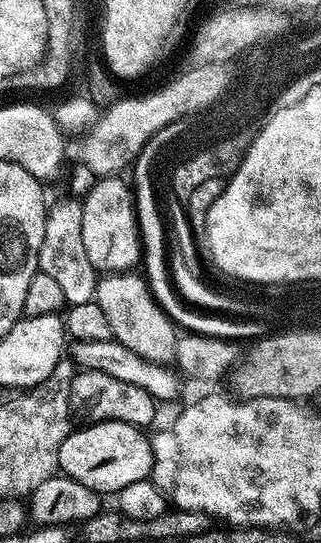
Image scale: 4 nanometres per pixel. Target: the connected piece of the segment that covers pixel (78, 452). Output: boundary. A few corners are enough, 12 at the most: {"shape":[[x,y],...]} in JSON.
{"shape":[[124,422],[72,429],[59,469],[101,496],[151,477],[151,438]]}

